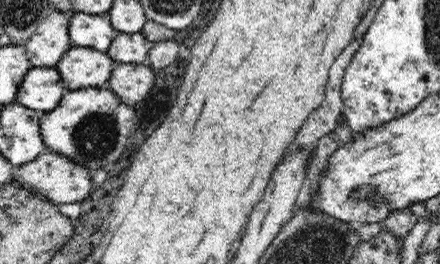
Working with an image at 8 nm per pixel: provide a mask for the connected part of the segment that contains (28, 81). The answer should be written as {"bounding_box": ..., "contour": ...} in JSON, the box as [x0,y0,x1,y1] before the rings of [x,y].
{"bounding_box":[16,67,68,111],"contour":[[[33,67],[20,85],[16,103],[35,111],[51,111],[60,105],[68,92],[62,84],[60,72],[54,67]]]}

